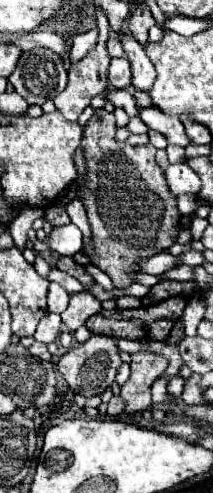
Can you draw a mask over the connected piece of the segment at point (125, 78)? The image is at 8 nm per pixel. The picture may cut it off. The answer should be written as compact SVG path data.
M111 58L109 84L117 90L131 86L131 68L129 68L127 58Z

